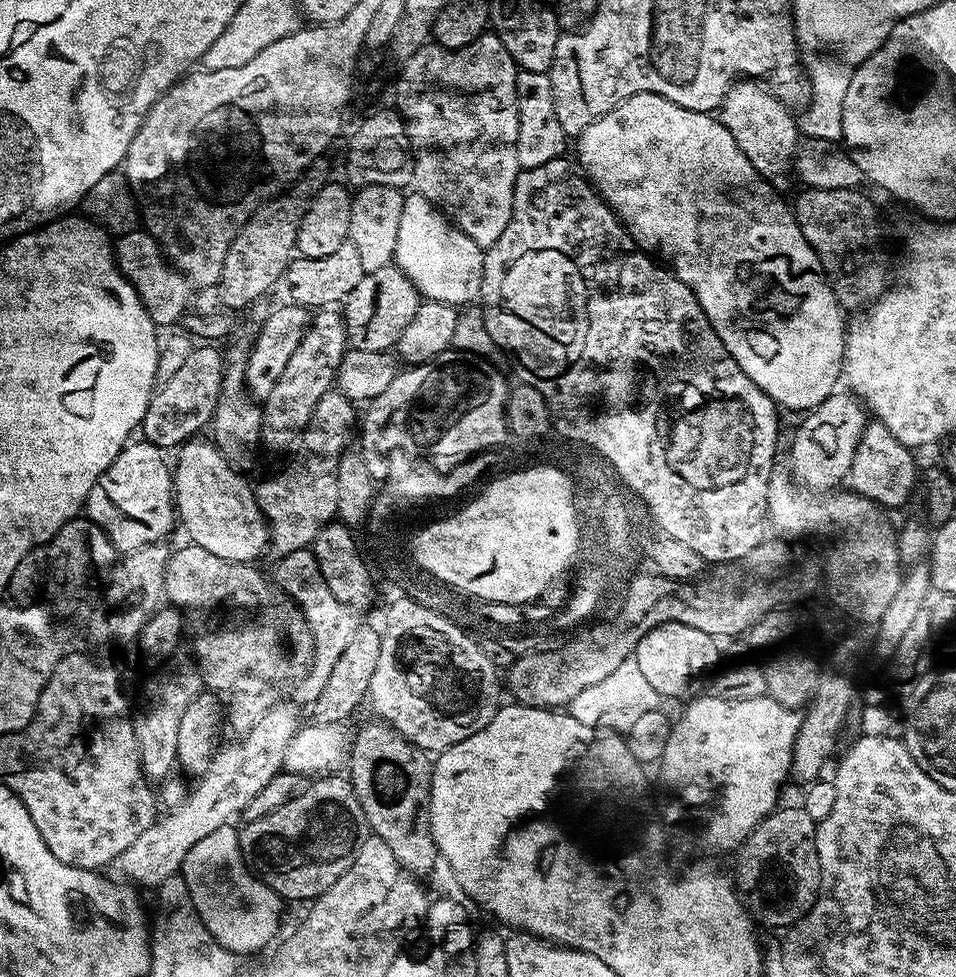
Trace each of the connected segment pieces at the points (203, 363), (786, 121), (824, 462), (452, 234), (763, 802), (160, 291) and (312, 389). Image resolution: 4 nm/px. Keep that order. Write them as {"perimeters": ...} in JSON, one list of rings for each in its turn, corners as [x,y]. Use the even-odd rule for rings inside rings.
{"perimeters":[[[[204,346],[208,348],[193,347],[190,358],[186,358],[186,362],[182,362],[182,366],[173,376],[159,385],[153,391],[150,402],[146,406],[146,414],[144,420],[140,424],[139,431],[142,433],[143,439],[149,440],[155,448],[161,450],[179,449],[180,445],[185,444],[188,440],[193,439],[197,434],[209,427],[212,423],[212,415],[218,406],[218,398],[222,388],[222,374],[224,373],[224,358],[221,349],[216,346]]],[[[740,78],[730,85],[718,109],[718,119],[730,130],[734,142],[738,142],[738,150],[746,154],[750,166],[765,181],[777,182],[793,171],[796,150],[802,143],[797,117],[761,81]]],[[[837,390],[801,420],[804,421],[797,426],[792,436],[792,449],[788,452],[787,467],[791,475],[801,488],[811,488],[813,492],[839,489],[850,474],[854,450],[858,450],[864,427],[870,422],[869,413],[851,391]]],[[[412,190],[405,195],[402,219],[398,221],[398,246],[394,246],[397,268],[410,278],[424,300],[453,306],[468,306],[479,301],[484,273],[485,249],[456,227],[422,193]]],[[[700,694],[689,699],[681,708],[684,709],[680,717],[677,715],[673,719],[670,739],[658,762],[660,776],[665,786],[672,788],[671,795],[685,806],[704,804],[705,846],[712,852],[735,853],[750,833],[778,807],[776,799],[780,796],[780,787],[792,771],[794,742],[798,738],[801,713],[795,708],[782,706],[767,694],[746,700],[727,700]]],[[[147,230],[128,232],[119,237],[114,244],[116,267],[120,273],[134,286],[146,314],[157,326],[175,325],[190,308],[190,285],[188,280],[173,266],[165,256],[160,243]]],[[[320,310],[311,317],[302,342],[298,342],[298,350],[290,358],[286,371],[278,378],[270,398],[262,401],[262,430],[260,439],[263,447],[272,452],[284,452],[299,441],[304,427],[314,414],[314,406],[318,406],[318,398],[326,394],[336,378],[336,371],[350,345],[343,315],[336,310]]]]}

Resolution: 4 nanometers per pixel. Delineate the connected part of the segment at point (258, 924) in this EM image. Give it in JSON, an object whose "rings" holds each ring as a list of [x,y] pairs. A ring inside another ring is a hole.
{"rings":[[[232,824],[218,826],[214,834],[190,846],[182,875],[186,886],[190,886],[190,898],[194,898],[194,906],[206,930],[214,934],[226,951],[243,958],[247,952],[262,951],[272,939],[275,941],[281,935],[280,915],[286,907],[285,901],[249,870],[240,852],[237,829]]]}

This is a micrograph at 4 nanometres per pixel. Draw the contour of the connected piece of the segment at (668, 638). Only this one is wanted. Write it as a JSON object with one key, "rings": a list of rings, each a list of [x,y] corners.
{"rings":[[[666,622],[652,628],[638,642],[634,658],[642,674],[650,686],[661,696],[684,702],[693,694],[701,691],[700,683],[721,663],[720,648],[717,637],[702,634],[702,630],[694,630],[694,626],[686,626],[682,622]]]}

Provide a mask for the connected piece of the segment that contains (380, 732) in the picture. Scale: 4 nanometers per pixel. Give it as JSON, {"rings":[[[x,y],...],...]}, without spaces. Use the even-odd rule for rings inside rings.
{"rings":[[[379,718],[369,719],[369,724],[360,728],[357,736],[350,740],[350,759],[347,761],[347,771],[350,773],[352,789],[358,798],[358,806],[362,806],[362,814],[368,823],[371,835],[382,838],[386,846],[390,846],[394,858],[403,868],[417,878],[425,878],[438,865],[438,853],[436,843],[430,834],[430,822],[428,821],[428,799],[430,798],[430,786],[432,785],[433,757],[423,752],[418,746],[414,746],[398,730],[385,724]]]}

